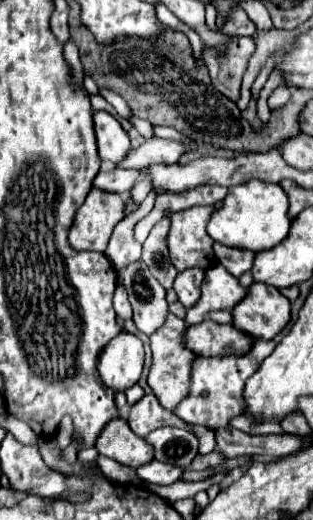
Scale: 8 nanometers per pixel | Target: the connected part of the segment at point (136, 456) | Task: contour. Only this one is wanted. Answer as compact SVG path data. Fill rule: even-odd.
M121 417L109 421L109 425L99 433L95 447L101 455L107 455L131 469L137 469L153 459L153 447L145 439L137 437Z

